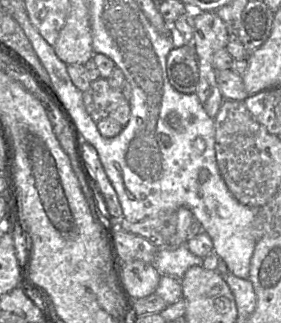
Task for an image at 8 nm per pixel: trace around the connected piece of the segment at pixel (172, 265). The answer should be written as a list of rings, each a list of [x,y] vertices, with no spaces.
[[[182,244],[176,248],[159,248],[152,265],[162,276],[182,279],[190,267],[203,267],[203,259],[191,253],[186,244]]]

